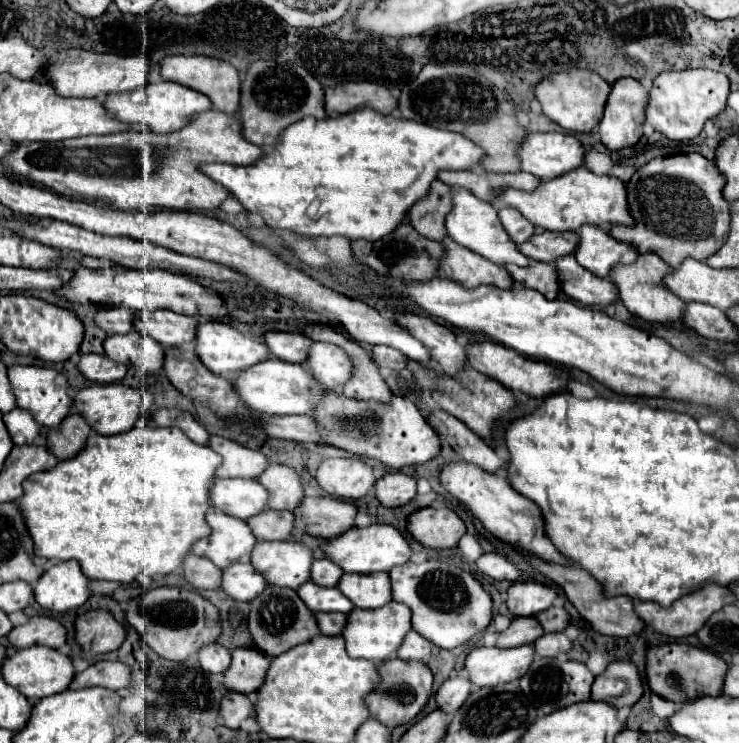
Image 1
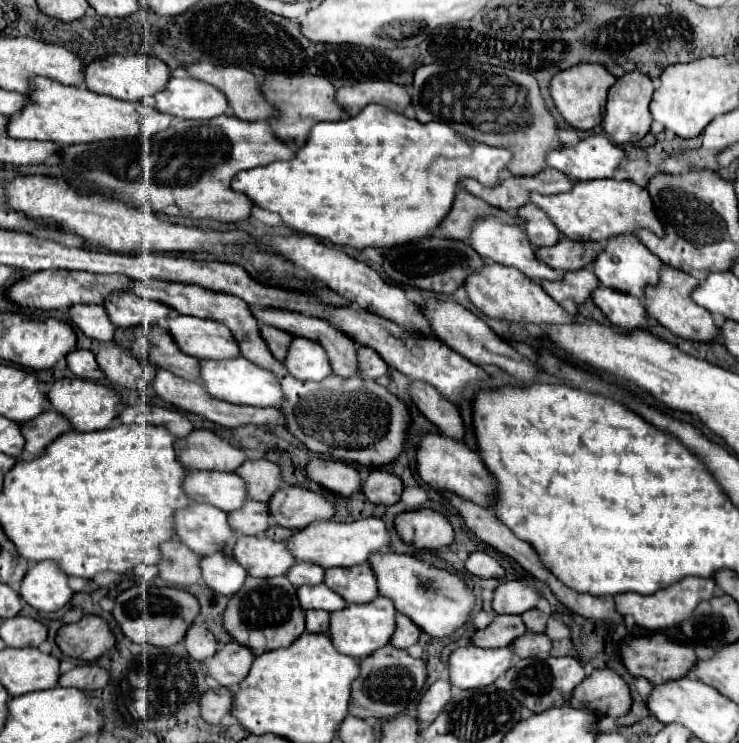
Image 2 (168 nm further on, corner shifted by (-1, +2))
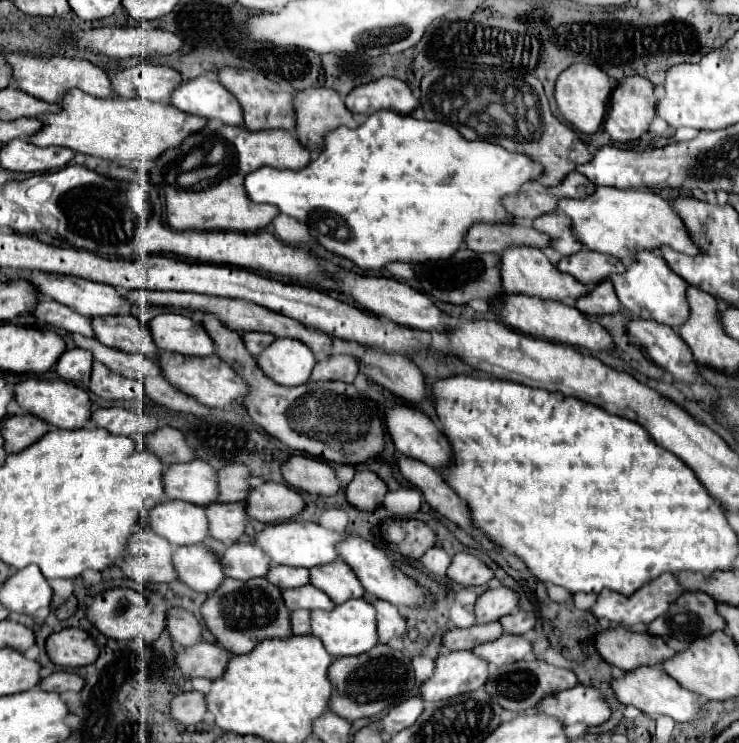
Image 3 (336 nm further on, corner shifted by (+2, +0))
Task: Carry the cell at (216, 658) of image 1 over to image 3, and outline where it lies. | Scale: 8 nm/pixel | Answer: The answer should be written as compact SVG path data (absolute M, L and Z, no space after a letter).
M169 608L167 632L175 640L175 644L181 648L195 646L203 640L201 624L197 622L197 618L191 612L187 612L183 608Z

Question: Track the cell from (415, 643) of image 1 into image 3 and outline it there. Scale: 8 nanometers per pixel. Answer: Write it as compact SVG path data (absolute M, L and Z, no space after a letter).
M373 600L373 606L377 606L379 640L387 644L393 638L401 638L405 634L405 618L399 614L399 610L381 600Z

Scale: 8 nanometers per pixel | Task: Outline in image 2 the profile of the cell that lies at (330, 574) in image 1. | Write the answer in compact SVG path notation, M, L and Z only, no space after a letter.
M296 562L290 570L288 570L288 580L292 580L292 584L304 586L304 584L322 584L324 582L324 568L310 564L310 562Z

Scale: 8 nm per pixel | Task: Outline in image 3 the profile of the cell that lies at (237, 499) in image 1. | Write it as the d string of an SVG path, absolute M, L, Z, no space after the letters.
M203 460L169 466L163 474L163 482L169 500L185 500L197 506L209 506L217 502L219 496L217 470Z

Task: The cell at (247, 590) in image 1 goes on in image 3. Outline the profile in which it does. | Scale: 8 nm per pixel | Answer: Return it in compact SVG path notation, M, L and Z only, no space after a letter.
M205 546L177 548L173 554L173 566L179 580L197 592L213 594L225 580L219 558L205 550Z

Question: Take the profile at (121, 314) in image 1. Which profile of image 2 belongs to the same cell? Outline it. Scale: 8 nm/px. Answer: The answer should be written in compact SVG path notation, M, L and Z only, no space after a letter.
M74 304L68 308L72 322L90 338L98 342L110 342L114 334L114 324L108 320L100 304Z

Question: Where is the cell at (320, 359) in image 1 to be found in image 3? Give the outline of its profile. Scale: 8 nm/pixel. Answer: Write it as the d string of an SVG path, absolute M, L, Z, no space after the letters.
M277 338L265 354L257 356L257 362L261 362L261 370L275 382L281 382L281 386L299 386L311 380L317 360L301 340Z

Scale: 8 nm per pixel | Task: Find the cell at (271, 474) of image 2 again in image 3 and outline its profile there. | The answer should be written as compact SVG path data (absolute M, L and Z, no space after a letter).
M227 464L219 470L219 484L221 484L221 502L239 502L245 500L251 484L251 470L245 464Z

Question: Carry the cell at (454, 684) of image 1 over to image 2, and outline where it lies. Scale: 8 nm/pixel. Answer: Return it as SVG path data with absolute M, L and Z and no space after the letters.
M438 680L434 682L422 696L422 700L416 704L416 720L420 726L428 726L440 712L442 708L448 704L448 700L452 698L450 692L450 684L446 680Z

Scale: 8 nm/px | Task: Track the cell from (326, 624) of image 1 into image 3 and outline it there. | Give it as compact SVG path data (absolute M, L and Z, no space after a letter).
M309 610L291 612L291 620L293 620L293 634L309 634L311 632L311 612Z

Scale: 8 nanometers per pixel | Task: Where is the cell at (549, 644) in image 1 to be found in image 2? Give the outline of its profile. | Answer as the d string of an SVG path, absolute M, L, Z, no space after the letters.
M526 632L524 636L518 636L512 642L512 652L518 658L530 658L530 656L540 656L540 654L548 654L552 648L552 642L546 634L534 634L534 632Z

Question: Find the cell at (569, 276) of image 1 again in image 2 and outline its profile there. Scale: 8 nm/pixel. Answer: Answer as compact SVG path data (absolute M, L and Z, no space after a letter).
M596 288L592 294L594 304L606 314L612 326L620 326L626 332L630 330L648 330L650 318L646 314L644 302L636 296L612 290L612 288Z

